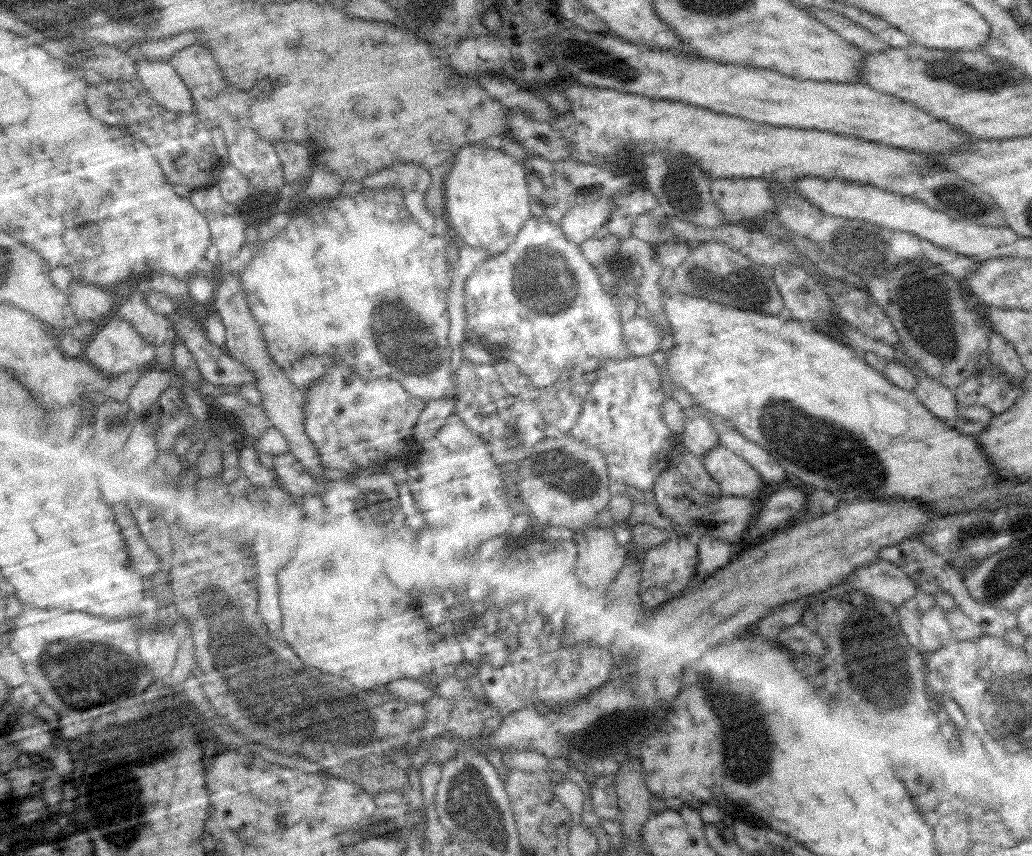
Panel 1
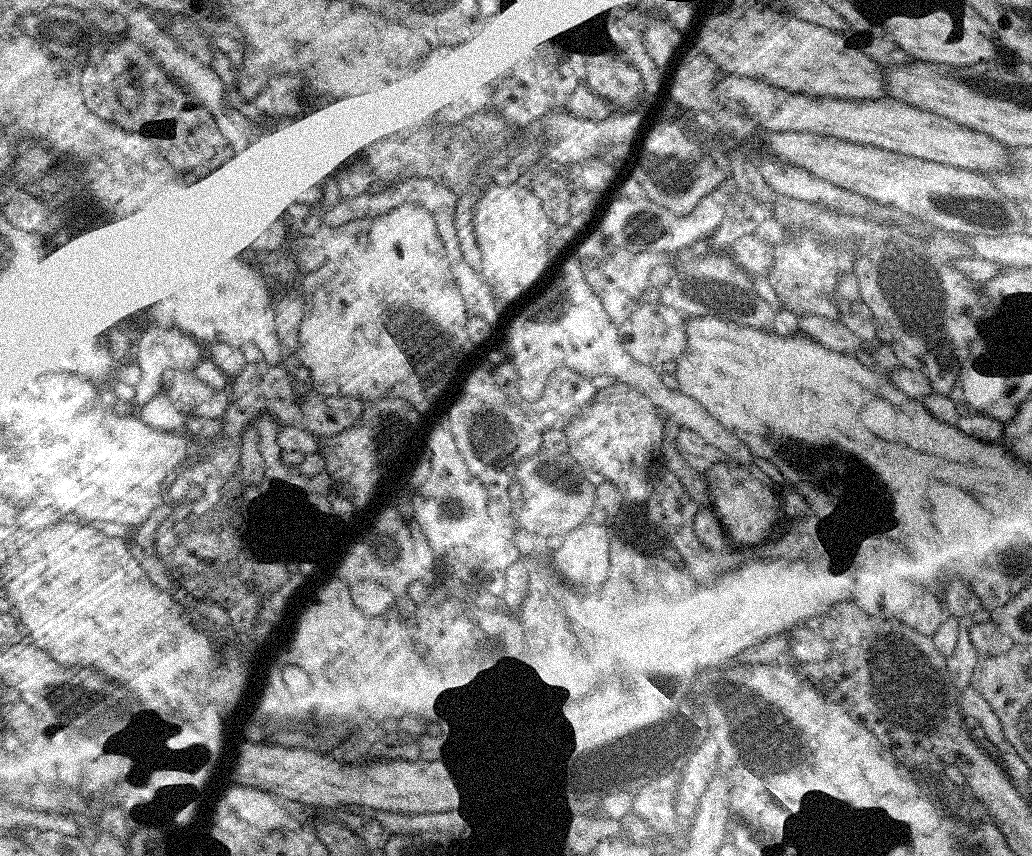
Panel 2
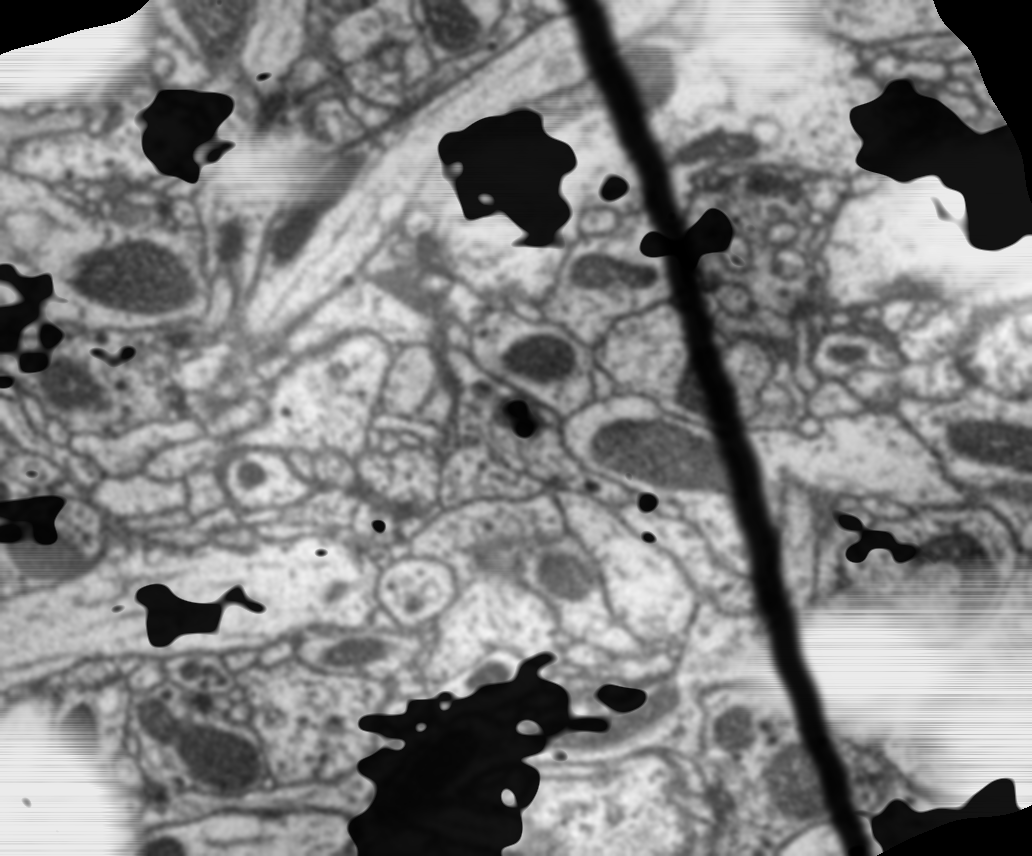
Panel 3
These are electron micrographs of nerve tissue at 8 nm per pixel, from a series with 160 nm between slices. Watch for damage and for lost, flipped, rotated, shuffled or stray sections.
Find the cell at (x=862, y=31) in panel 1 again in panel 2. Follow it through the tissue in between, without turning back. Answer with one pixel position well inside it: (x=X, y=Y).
(x=881, y=51)

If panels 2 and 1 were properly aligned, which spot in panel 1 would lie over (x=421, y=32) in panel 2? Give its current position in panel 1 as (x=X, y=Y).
(x=428, y=46)

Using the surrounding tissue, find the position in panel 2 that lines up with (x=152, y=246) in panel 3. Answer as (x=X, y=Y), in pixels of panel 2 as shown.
(x=767, y=767)

